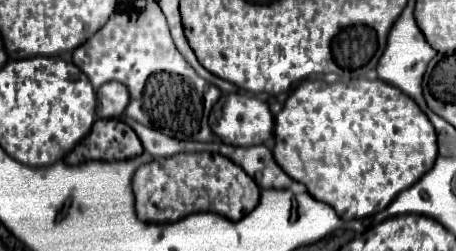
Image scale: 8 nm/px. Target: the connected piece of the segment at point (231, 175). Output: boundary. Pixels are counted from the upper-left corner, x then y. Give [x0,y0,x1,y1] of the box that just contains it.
[133,152,261,224]

